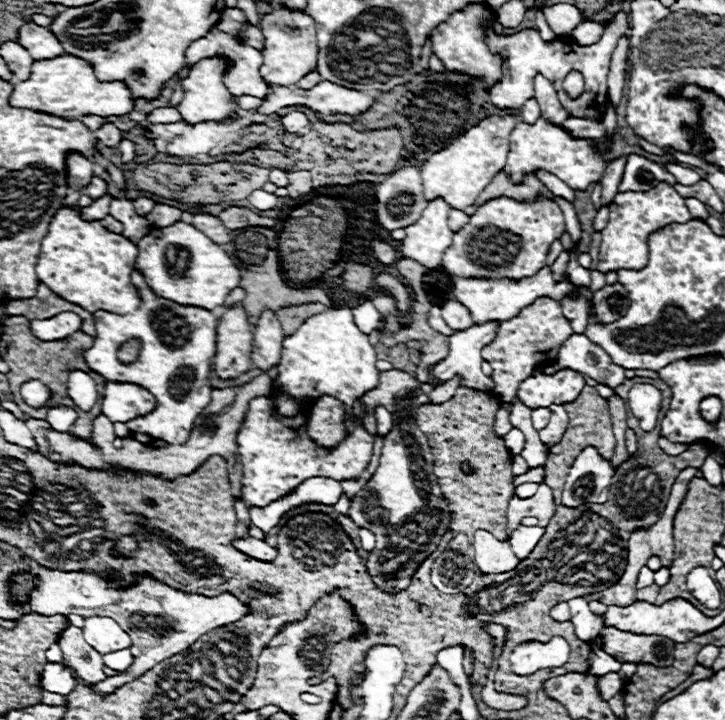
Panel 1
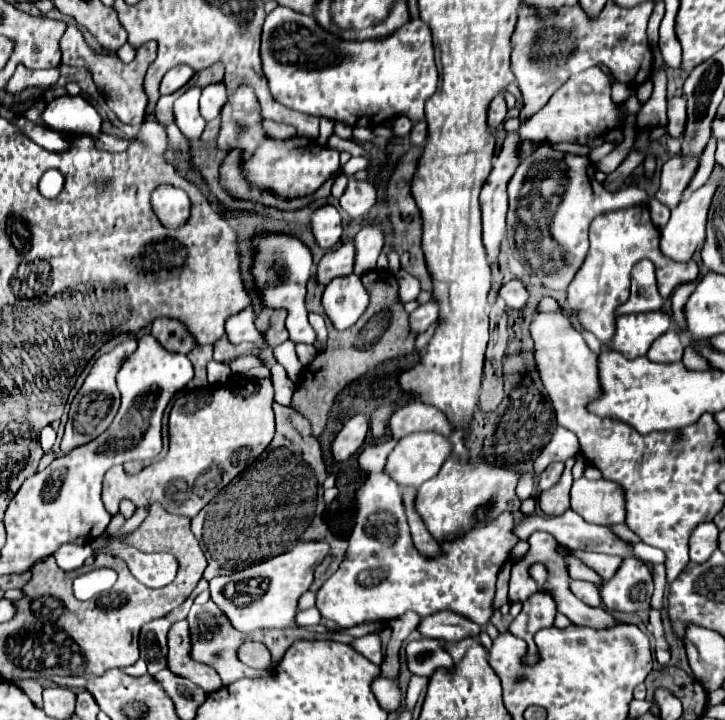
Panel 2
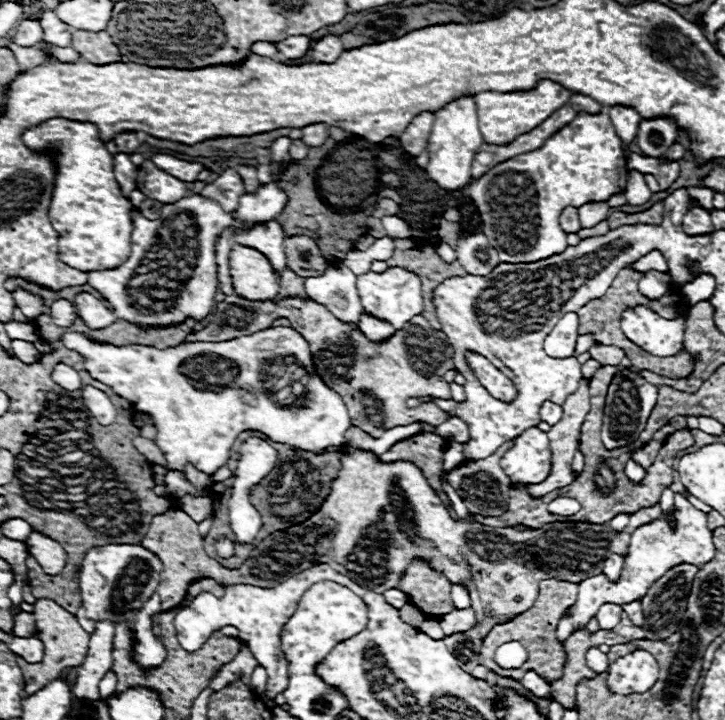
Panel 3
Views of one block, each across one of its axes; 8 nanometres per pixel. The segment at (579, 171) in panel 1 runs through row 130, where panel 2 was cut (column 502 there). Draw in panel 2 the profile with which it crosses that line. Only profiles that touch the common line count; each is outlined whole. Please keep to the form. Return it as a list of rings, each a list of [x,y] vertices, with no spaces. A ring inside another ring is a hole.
[[[384,472],[370,474],[370,478],[356,492],[356,500],[358,500],[358,514],[356,514],[354,530],[348,540],[350,546],[348,546],[346,558],[340,564],[340,568],[318,590],[316,606],[326,620],[336,622],[340,628],[352,628],[374,620],[388,622],[388,620],[400,618],[408,610],[416,612],[422,618],[442,610],[460,612],[462,616],[470,616],[470,620],[474,620],[480,626],[484,626],[492,618],[498,572],[506,564],[512,548],[518,542],[518,536],[512,532],[514,530],[512,512],[502,512],[498,520],[492,520],[484,528],[472,528],[470,532],[464,532],[464,536],[458,536],[458,540],[440,542],[440,556],[426,558],[412,544],[400,486],[388,474]]]

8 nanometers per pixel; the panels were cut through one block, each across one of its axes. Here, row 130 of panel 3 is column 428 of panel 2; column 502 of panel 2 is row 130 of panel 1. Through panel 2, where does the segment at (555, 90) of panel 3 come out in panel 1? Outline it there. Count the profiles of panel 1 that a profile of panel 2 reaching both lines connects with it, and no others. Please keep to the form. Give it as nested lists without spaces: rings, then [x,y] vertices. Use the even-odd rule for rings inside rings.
[[[516,114],[484,118],[480,124],[470,128],[466,134],[458,136],[444,150],[432,154],[420,170],[424,198],[428,202],[434,198],[444,198],[456,210],[472,206],[476,196],[486,188],[486,184],[504,168],[508,154],[508,136],[516,120],[518,120]]]

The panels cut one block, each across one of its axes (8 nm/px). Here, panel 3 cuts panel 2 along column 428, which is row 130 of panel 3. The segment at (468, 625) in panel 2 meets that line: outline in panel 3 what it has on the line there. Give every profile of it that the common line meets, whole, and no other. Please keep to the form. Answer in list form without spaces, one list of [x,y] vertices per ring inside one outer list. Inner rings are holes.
[[[612,106],[608,108],[608,116],[612,120],[612,124],[616,126],[616,132],[620,134],[620,140],[624,144],[630,144],[636,138],[638,132],[638,124],[640,124],[640,114],[634,108],[626,108],[626,106]]]

